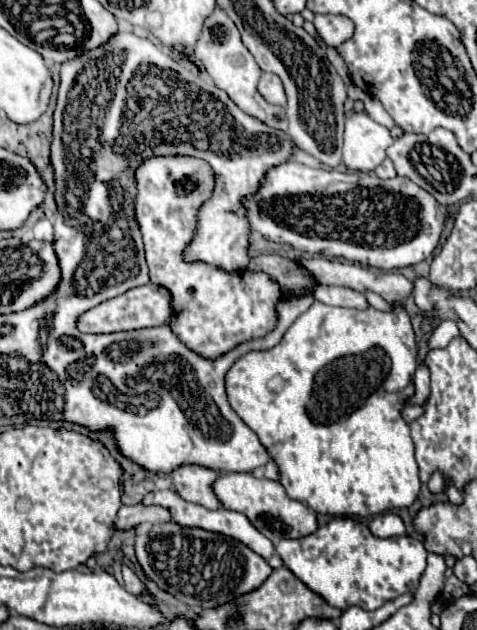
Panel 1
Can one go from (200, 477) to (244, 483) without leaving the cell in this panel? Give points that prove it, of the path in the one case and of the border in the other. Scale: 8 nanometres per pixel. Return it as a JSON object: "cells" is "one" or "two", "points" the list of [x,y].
{"cells":"two","points":[[221,474],[220,478],[215,482],[213,490],[215,491],[217,498],[219,498],[219,502],[221,502],[223,510]]}

